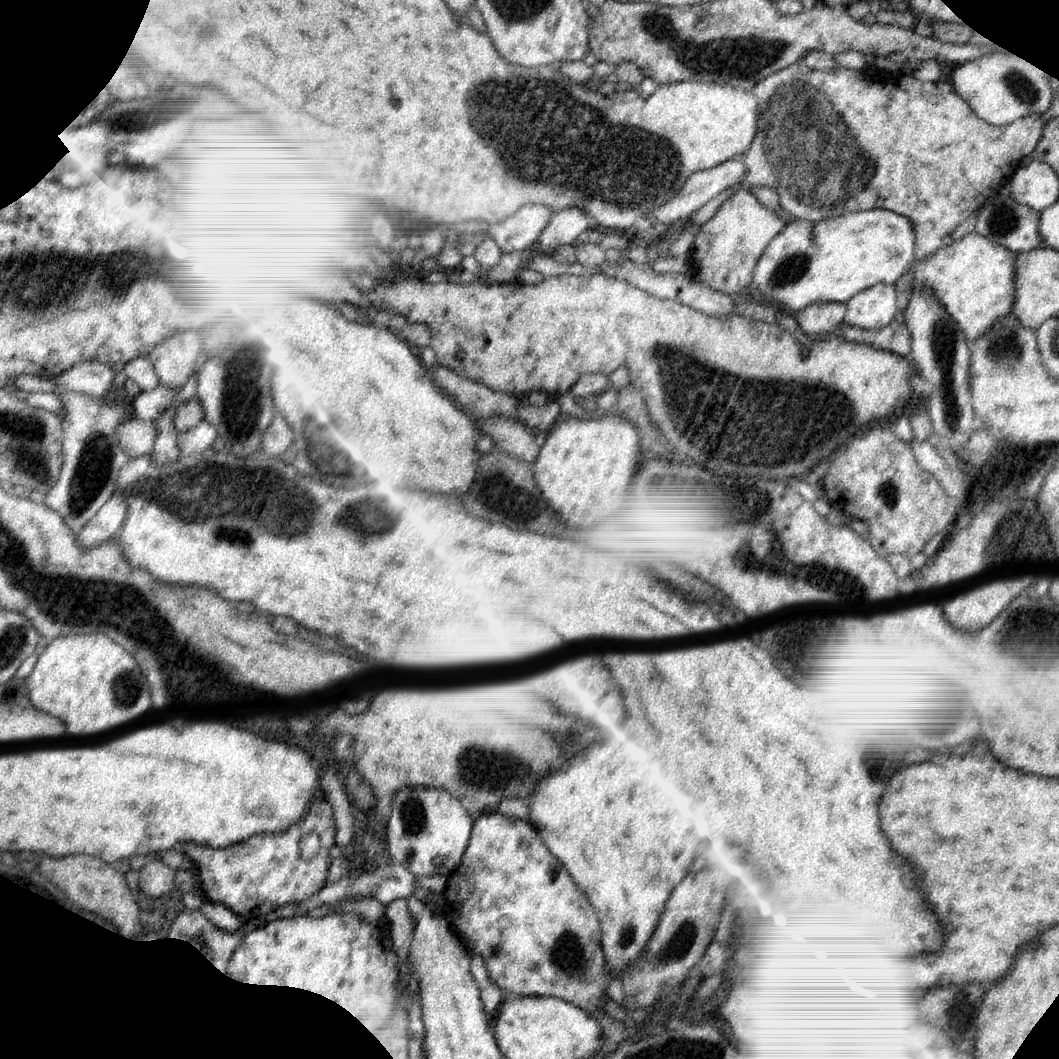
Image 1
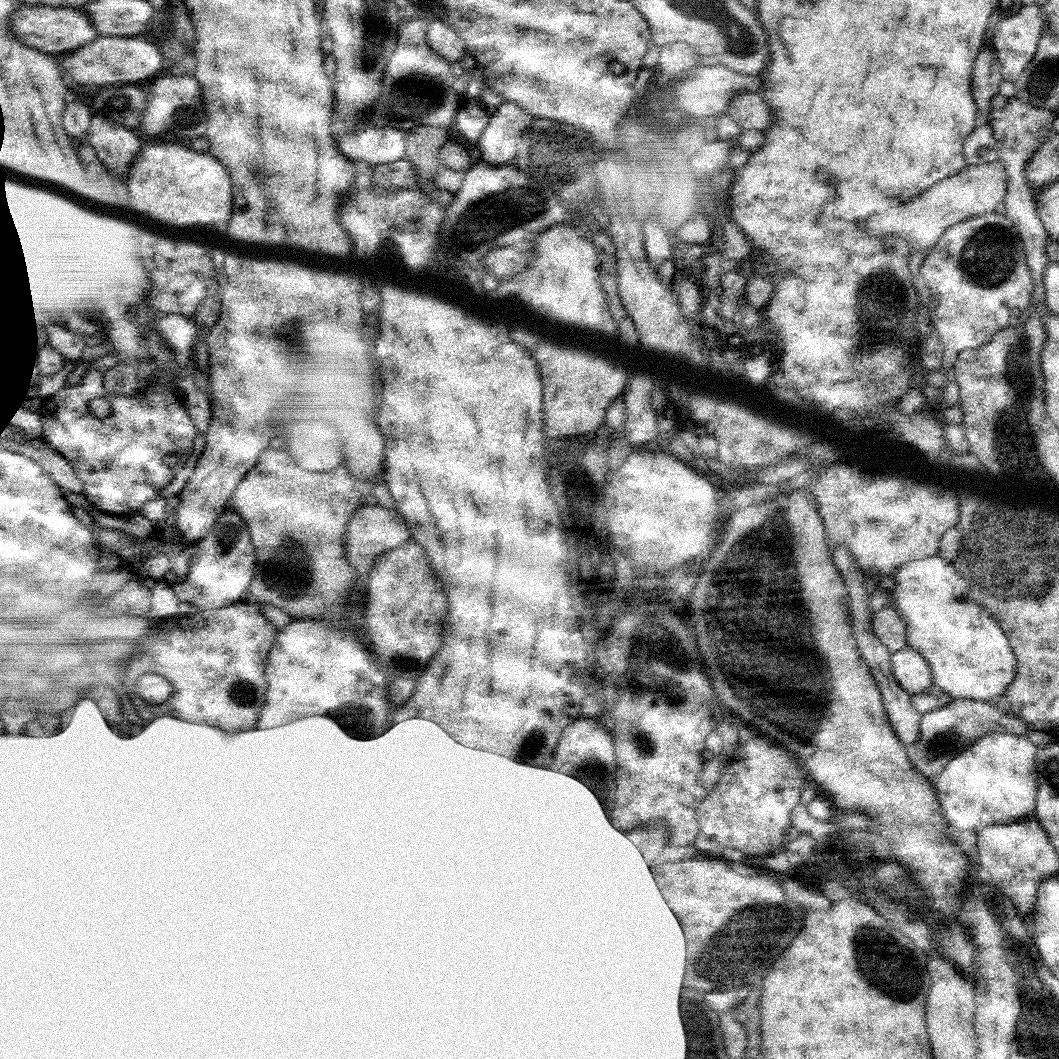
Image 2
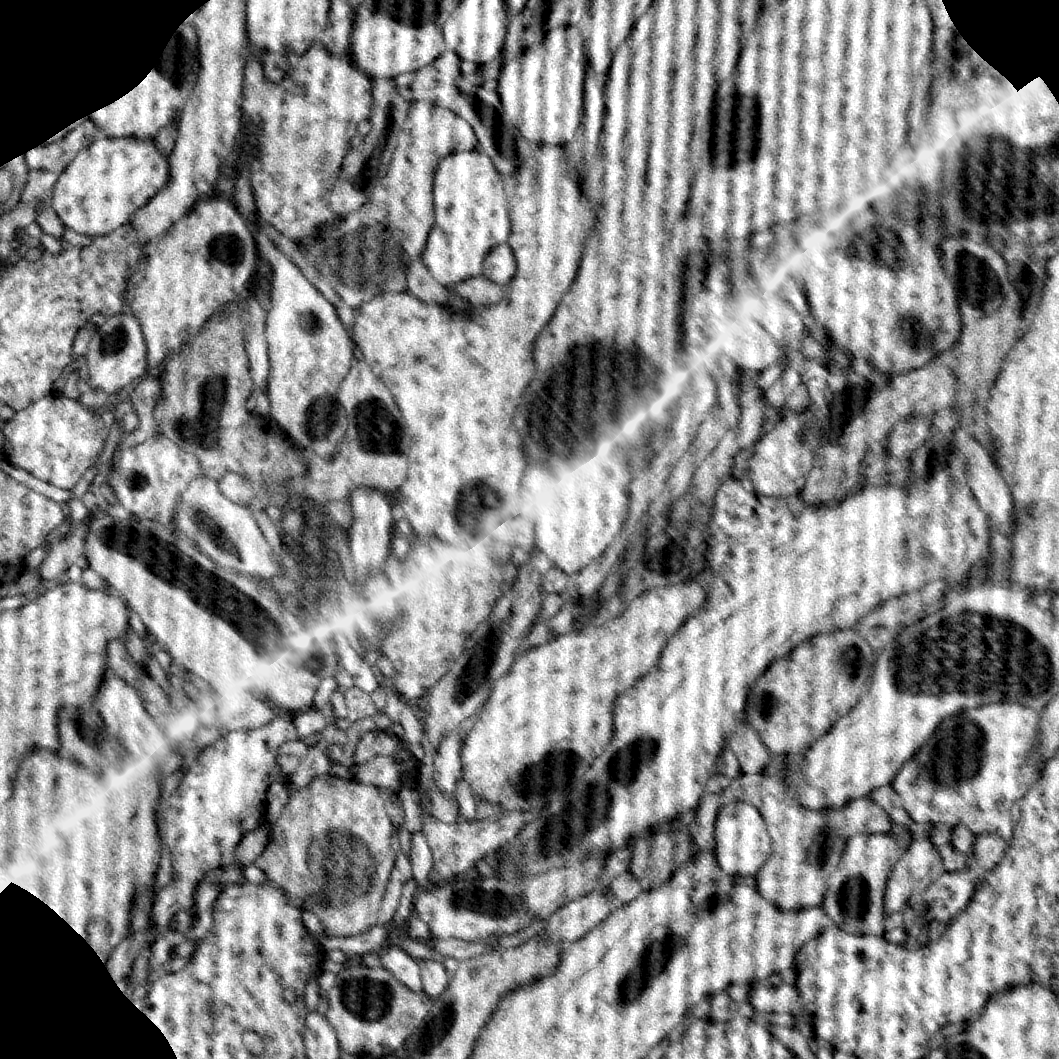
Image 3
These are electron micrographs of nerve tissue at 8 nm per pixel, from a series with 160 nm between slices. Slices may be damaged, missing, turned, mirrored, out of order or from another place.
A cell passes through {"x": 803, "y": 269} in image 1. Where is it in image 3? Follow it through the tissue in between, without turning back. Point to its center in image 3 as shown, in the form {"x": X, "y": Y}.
{"x": 469, "y": 196}

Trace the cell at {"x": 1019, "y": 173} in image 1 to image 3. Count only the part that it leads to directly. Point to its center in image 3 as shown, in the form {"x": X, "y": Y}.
{"x": 476, "y": 29}

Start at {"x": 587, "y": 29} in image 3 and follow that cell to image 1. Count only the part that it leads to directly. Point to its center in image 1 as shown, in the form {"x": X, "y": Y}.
{"x": 1048, "y": 281}

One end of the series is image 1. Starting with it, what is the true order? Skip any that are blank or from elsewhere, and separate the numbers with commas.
1, 2, 3

